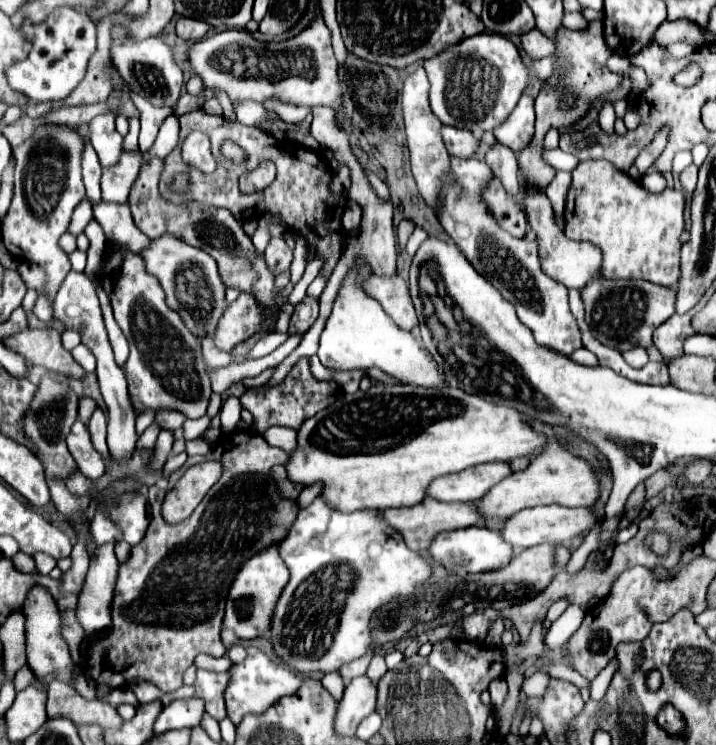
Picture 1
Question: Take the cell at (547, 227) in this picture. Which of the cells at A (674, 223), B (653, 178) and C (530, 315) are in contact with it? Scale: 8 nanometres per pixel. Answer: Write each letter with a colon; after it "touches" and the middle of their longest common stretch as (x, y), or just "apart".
A: touches (587, 242)
B: apart
C: touches (547, 273)

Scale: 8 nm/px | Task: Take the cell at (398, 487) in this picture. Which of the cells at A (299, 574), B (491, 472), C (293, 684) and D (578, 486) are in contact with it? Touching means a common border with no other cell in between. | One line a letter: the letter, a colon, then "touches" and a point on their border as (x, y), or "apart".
A: touches (347, 512)
B: touches (463, 470)
C: apart
D: touches (536, 456)

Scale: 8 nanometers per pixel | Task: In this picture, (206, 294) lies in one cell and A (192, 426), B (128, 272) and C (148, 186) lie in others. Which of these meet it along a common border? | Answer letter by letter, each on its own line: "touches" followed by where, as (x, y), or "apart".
A: apart
B: touches (166, 298)
C: touches (199, 248)

